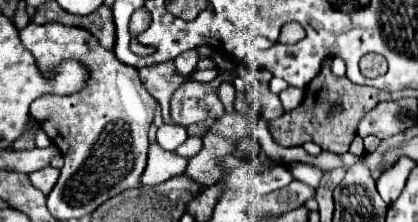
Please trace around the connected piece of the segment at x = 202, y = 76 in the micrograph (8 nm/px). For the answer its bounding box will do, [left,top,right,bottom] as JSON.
[189,68,221,82]

